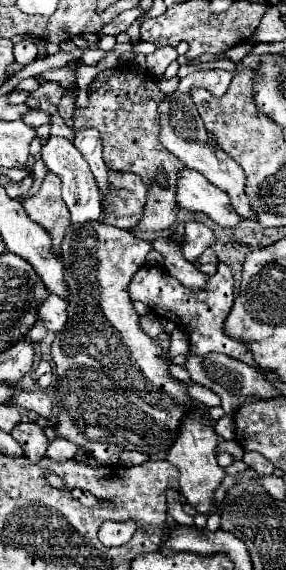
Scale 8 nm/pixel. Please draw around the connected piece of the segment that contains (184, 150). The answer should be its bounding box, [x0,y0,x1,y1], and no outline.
[159,69,255,219]

